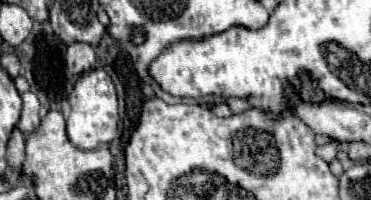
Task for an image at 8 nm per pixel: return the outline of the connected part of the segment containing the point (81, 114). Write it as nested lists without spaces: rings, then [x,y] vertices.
[[[104,70],[84,72],[78,78],[68,102],[72,112],[66,122],[66,132],[72,144],[76,144],[82,150],[96,150],[100,146],[108,146],[114,140],[118,128],[118,98],[114,84]]]

